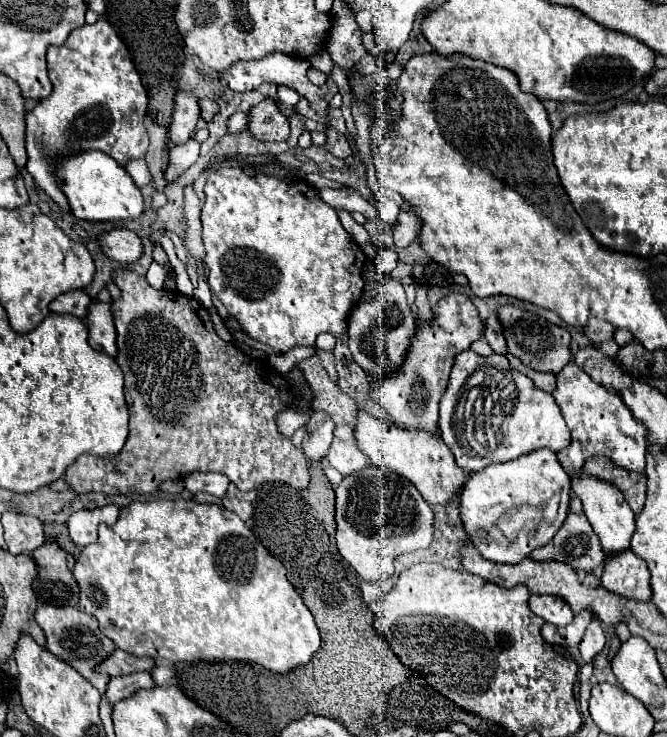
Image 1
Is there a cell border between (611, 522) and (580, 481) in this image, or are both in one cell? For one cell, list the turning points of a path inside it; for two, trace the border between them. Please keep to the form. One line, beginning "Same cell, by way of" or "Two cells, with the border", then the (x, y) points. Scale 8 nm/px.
Same cell, by way of (610, 511)

